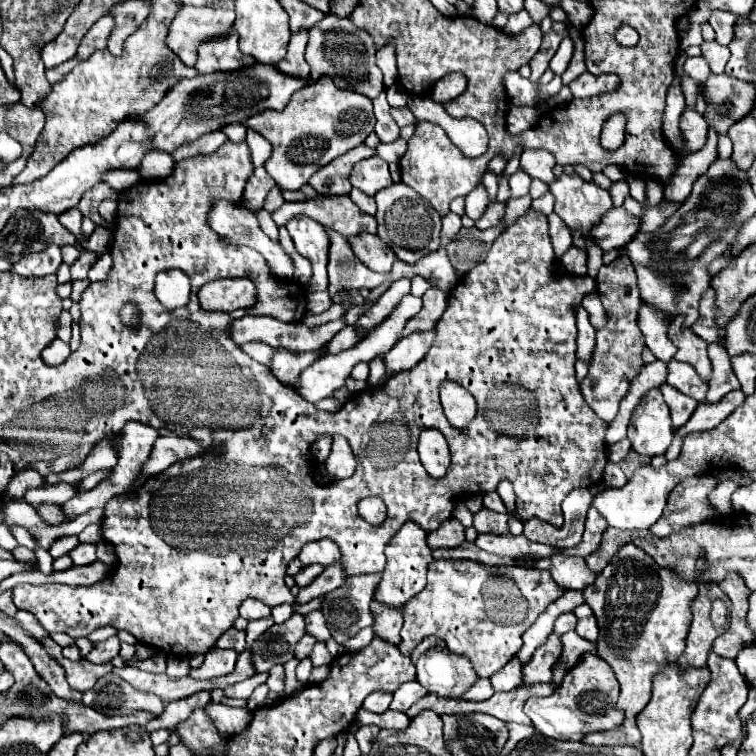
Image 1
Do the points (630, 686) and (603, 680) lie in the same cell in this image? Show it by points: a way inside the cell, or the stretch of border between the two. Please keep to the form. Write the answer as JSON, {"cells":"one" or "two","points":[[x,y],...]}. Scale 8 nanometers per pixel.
{"cells":"two","points":[[589,733],[610,731],[621,725],[624,719],[622,711],[616,708],[620,695],[619,682],[610,665],[596,654]]}

